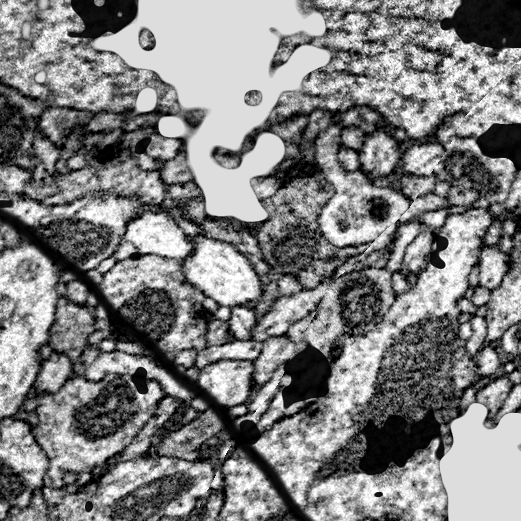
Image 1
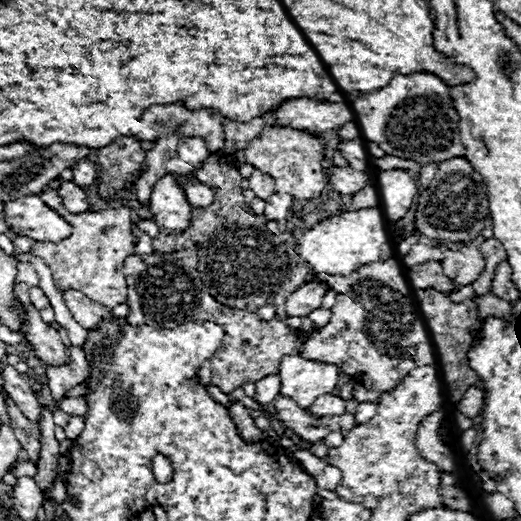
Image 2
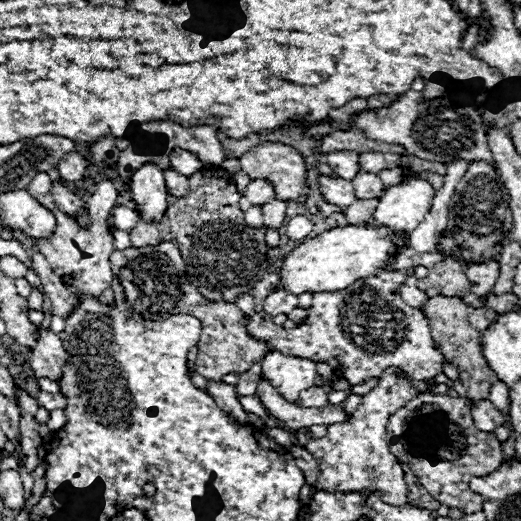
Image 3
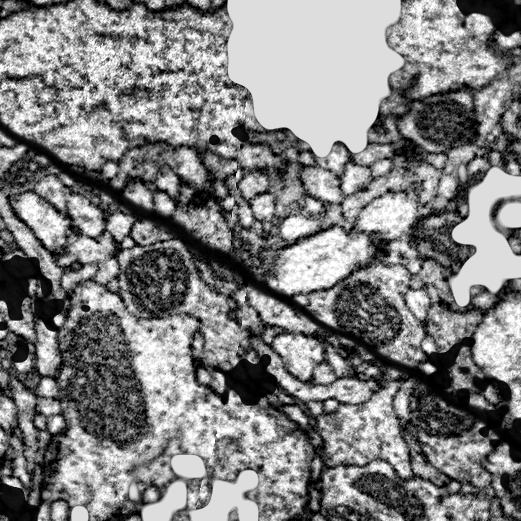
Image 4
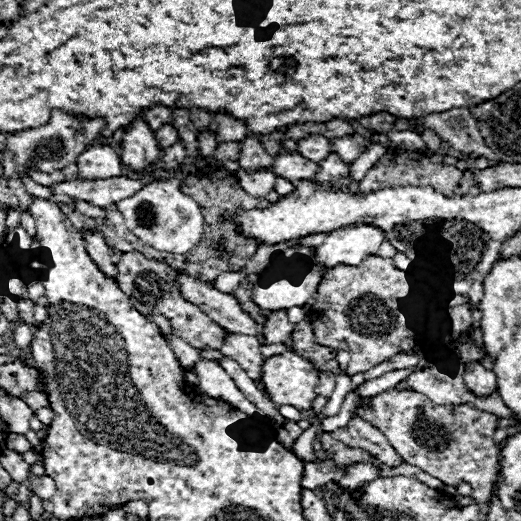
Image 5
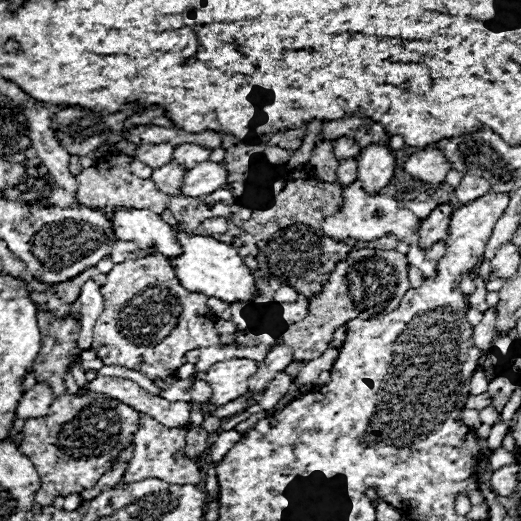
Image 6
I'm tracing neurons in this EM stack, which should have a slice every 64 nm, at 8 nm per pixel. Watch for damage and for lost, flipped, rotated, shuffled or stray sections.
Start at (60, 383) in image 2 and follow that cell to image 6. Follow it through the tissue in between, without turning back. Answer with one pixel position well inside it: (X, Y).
(484, 333)

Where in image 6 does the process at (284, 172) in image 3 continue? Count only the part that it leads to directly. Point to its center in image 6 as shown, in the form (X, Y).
(276, 156)

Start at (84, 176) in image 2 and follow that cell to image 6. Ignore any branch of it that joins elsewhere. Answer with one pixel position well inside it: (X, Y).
(429, 166)

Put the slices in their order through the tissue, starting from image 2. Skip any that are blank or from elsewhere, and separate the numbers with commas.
2, 3, 4, 6, 1, 5

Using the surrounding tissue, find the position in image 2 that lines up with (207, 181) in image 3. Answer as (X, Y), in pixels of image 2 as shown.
(210, 166)

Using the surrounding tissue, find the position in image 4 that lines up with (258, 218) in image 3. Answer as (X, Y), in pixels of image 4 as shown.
(250, 222)

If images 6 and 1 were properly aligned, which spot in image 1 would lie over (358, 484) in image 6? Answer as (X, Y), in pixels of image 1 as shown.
(342, 504)

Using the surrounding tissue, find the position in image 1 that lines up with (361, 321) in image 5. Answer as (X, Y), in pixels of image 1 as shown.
(154, 323)

